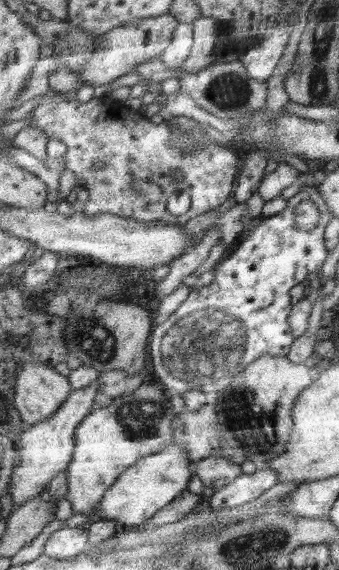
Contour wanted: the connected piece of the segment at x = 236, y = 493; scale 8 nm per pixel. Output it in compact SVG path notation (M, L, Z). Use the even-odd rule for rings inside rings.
M273 468L256 469L255 473L241 474L225 487L215 491L209 502L216 511L222 507L241 507L257 499L277 482L278 475Z

